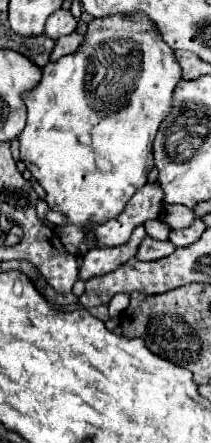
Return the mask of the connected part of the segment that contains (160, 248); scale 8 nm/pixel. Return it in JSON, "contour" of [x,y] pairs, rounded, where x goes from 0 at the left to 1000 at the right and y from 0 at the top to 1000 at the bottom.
{"contour":[[[692,537],[664,560],[654,560],[654,573],[645,582],[673,582],[673,587],[749,587],[749,582],[777,582],[796,573],[815,573],[834,564],[834,555],[806,546],[806,542],[730,542],[730,537]]]}

